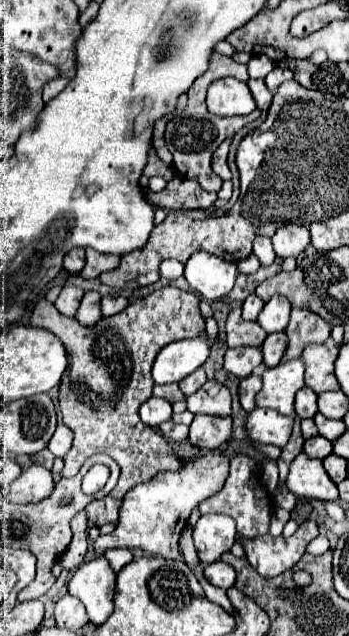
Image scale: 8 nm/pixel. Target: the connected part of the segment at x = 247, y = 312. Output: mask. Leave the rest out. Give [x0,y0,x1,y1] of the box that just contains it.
[242,294,264,320]

